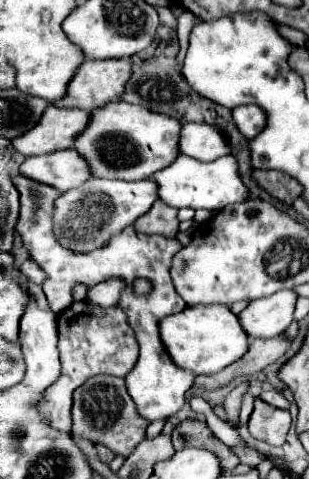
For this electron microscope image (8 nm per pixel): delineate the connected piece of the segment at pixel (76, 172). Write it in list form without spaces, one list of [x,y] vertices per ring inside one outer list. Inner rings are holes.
[[[64,149],[50,155],[28,157],[20,165],[20,175],[36,179],[38,183],[48,183],[50,187],[56,187],[60,193],[64,193],[90,179],[90,169],[74,149]]]

